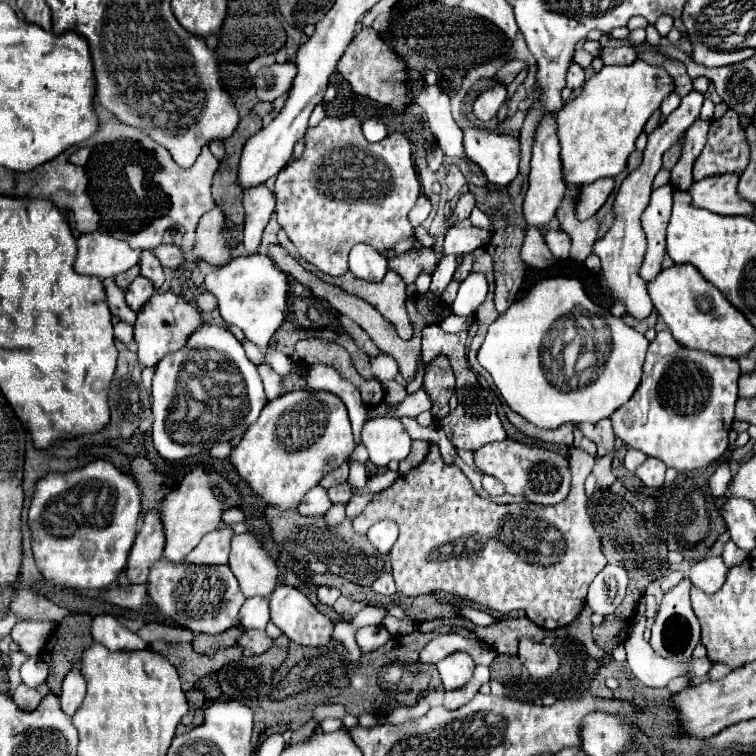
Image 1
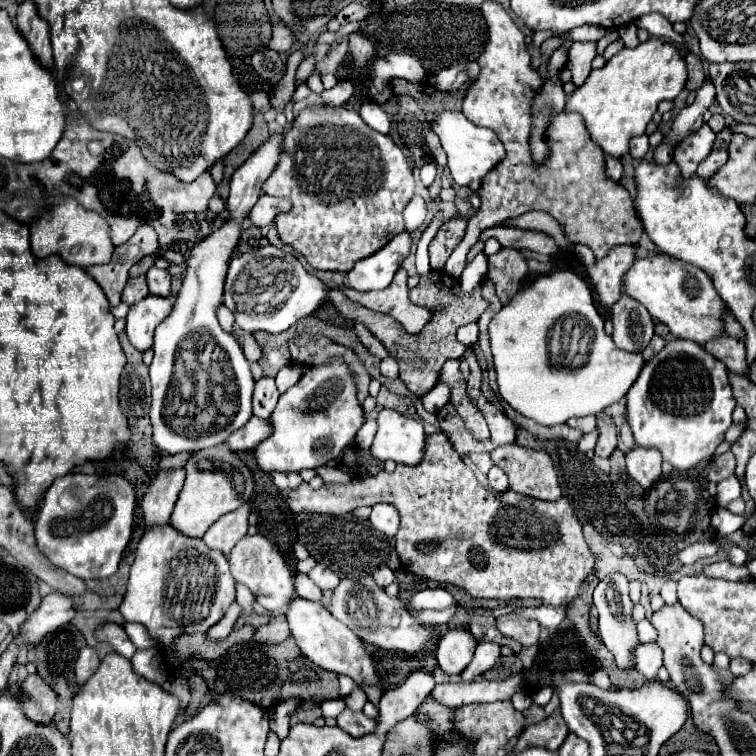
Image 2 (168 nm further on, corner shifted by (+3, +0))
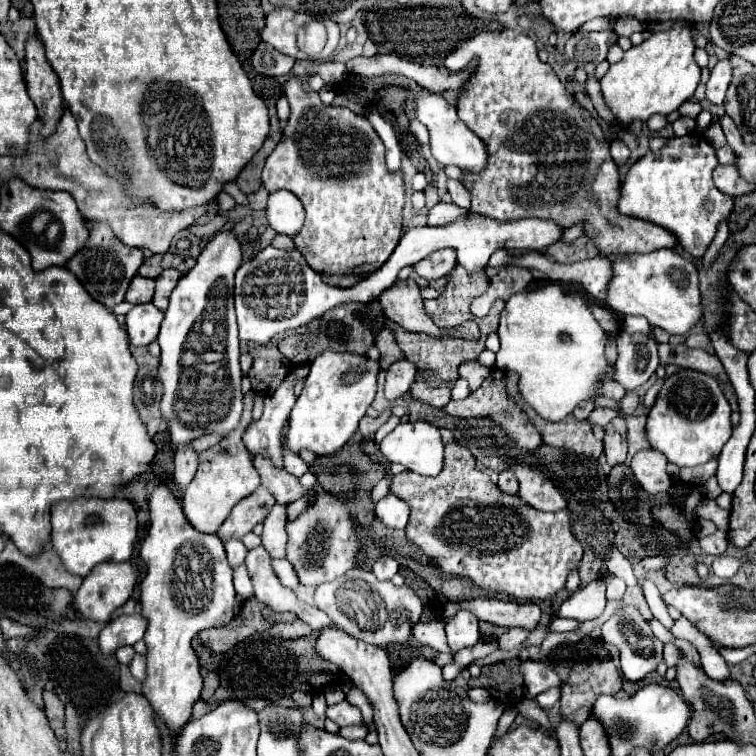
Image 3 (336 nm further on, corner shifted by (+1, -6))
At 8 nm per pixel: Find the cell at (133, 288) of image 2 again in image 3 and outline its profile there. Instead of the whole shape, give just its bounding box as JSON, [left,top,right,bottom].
[126,276,154,304]

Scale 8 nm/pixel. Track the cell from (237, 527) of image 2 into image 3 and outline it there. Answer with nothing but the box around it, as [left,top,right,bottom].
[218,486,276,538]

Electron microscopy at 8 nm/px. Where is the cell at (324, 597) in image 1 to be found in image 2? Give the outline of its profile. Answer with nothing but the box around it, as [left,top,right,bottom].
[308,562,340,592]

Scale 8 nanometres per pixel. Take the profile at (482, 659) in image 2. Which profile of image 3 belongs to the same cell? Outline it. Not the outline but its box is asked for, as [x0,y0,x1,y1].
[498,628,530,650]

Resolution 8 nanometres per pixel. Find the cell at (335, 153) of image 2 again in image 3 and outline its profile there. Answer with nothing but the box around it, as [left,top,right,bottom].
[262,78,406,274]

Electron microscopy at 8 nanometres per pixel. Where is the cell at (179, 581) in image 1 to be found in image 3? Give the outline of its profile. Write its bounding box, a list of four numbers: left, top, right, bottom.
[140,484,236,740]

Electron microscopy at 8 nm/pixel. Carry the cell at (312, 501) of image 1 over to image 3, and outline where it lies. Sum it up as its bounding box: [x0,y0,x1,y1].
[244,366,310,466]

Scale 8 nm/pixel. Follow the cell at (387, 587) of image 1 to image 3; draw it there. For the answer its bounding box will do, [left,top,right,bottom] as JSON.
[372,554,398,580]

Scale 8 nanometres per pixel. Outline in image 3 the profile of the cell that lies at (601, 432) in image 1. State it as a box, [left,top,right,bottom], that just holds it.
[604,416,628,466]

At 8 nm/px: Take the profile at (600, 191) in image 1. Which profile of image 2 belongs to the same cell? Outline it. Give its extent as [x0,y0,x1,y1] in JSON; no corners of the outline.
[606,156,622,182]

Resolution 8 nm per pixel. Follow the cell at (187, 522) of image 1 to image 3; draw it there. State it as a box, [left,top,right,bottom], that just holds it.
[182,392,260,534]

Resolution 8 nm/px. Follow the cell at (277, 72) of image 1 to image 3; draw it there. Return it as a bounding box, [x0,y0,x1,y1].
[250,42,294,76]

